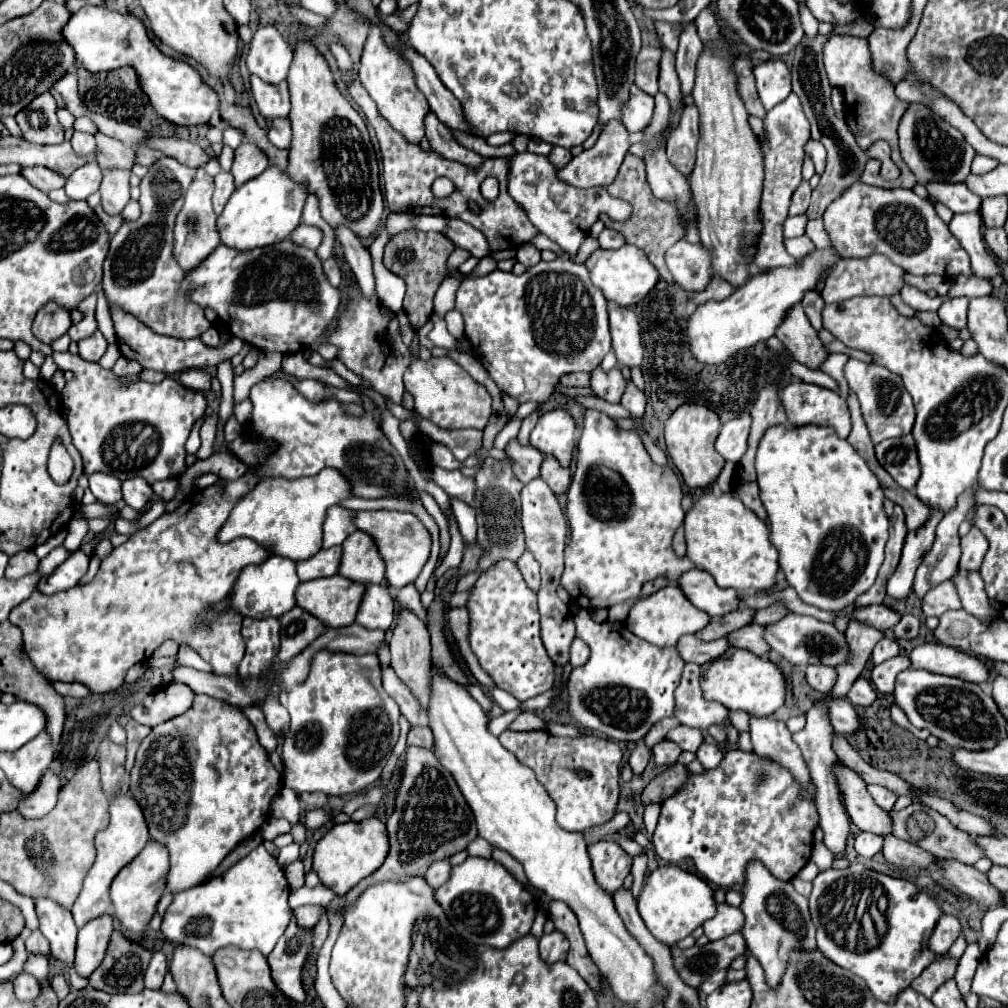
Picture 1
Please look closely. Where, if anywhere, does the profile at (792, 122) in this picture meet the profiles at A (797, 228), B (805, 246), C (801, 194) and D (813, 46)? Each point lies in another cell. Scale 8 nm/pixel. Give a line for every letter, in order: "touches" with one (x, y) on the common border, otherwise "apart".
A: touches (783, 226)
B: touches (787, 251)
C: touches (791, 197)
D: touches (803, 111)

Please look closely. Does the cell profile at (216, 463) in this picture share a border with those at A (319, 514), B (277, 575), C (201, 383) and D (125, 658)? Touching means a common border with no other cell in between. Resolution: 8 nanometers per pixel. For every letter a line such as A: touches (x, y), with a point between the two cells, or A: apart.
A: apart
B: apart
C: apart
D: touches (233, 479)

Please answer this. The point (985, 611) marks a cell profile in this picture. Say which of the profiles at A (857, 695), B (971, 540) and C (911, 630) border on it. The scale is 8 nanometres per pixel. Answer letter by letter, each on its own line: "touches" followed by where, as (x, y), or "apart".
A: apart
B: touches (968, 572)
C: apart

